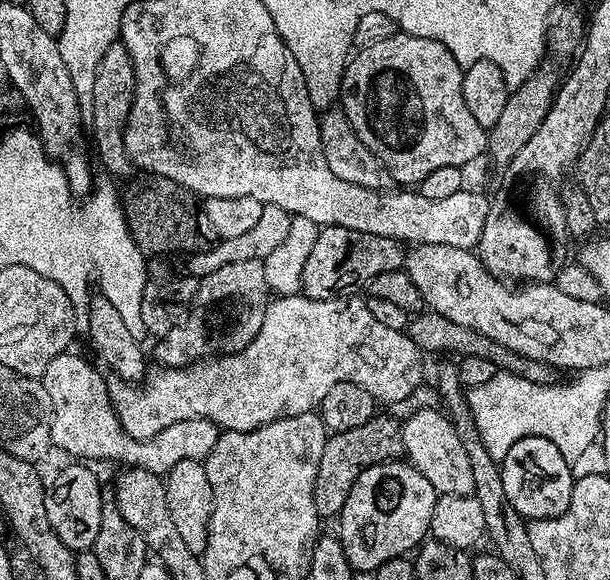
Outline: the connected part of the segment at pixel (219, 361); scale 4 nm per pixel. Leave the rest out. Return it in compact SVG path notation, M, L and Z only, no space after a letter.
M278 295L266 306L264 323L260 327L260 331L256 331L256 339L252 339L252 343L248 343L248 347L244 347L239 353L211 355L203 360L193 361L190 365L181 369L158 367L155 373L153 370L141 382L140 387L135 387L130 383L111 384L110 397L114 400L114 410L118 412L118 418L122 421L124 431L128 431L128 435L132 435L138 441L143 441L160 431L164 431L164 427L172 427L172 423L180 423L180 419L194 419L196 417L208 419L222 431L252 431L256 427L264 427L281 417L315 412L321 406L324 395L328 395L328 390L336 387L336 383L356 383L360 387L364 387L364 391L368 391L373 395L375 402L378 403L382 403L382 401L406 401L417 391L418 384L422 381L422 360L424 360L424 354L422 350L416 347L416 343L412 343L409 332L393 329L376 319L372 319L372 311L368 311L365 300L361 296L358 298L358 295L347 295L321 301L305 295L295 295L293 297Z

